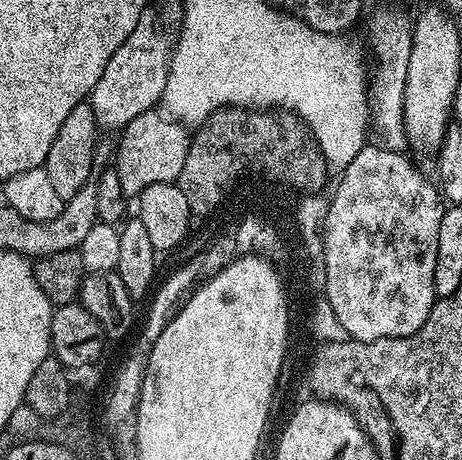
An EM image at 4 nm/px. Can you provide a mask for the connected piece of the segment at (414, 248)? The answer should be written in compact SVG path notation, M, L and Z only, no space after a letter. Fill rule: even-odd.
M366 145L339 172L340 180L335 180L334 190L329 201L329 213L325 219L324 245L325 245L325 271L322 278L324 291L328 294L328 307L336 318L336 323L341 327L343 334L349 339L358 341L378 341L379 339L393 339L394 337L410 337L426 325L426 317L430 317L430 309L438 298L434 289L434 265L438 261L438 225L442 225L446 207L437 184L431 178L427 179L410 160L404 151L394 151L383 145Z

